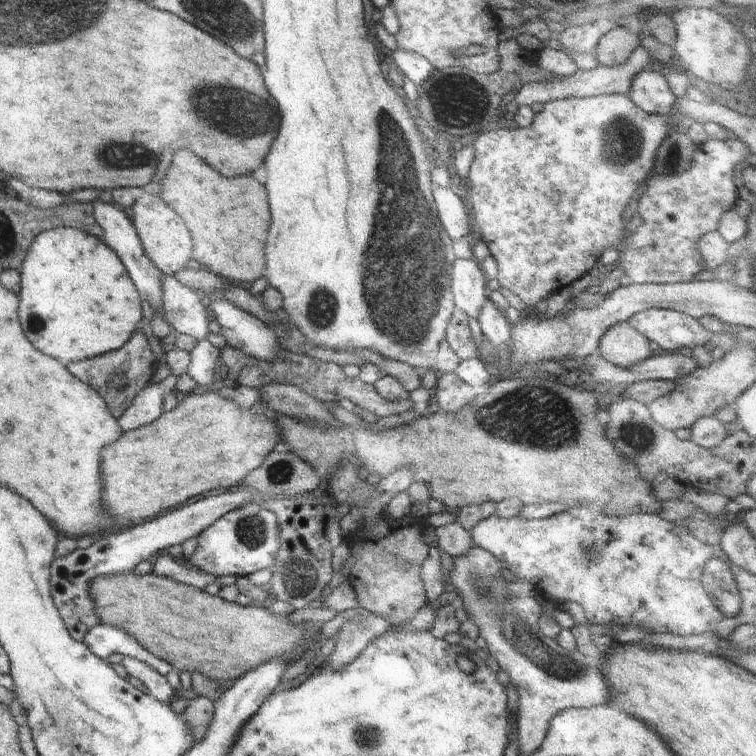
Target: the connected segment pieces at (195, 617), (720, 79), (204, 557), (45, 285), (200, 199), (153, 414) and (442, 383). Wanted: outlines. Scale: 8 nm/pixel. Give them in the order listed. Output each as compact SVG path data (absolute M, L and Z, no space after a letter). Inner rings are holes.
M130 570L116 576L96 576L96 579L90 582L88 592L92 594L100 623L128 632L146 652L165 660L180 673L200 672L206 678L220 683L236 680L238 676L260 664L282 656L284 652L301 657L304 654L302 650L310 650L314 639L321 632L322 623L304 621L299 626L294 626L290 624L287 615L272 614L265 605L241 606L235 602L223 601L222 598L212 596L198 587L178 583L172 578L158 576L153 572L136 575Z
M681 8L670 10L668 14L672 14L676 20L674 52L681 64L684 64L684 70L715 84L719 91L734 90L740 86L740 82L746 80L754 56L744 34L720 12L714 12L712 8Z
M245 504L227 512L197 538L198 546L187 564L202 573L218 577L226 575L232 579L249 576L259 570L272 569L282 544L276 516L256 504Z
M74 227L39 233L22 263L20 324L40 352L56 360L100 356L128 342L142 318L141 298L118 254L98 237Z
M176 150L170 166L172 168L162 184L160 196L186 222L194 240L192 258L206 266L206 270L236 285L248 287L256 278L262 278L264 240L270 224L270 208L264 186L260 186L252 176L224 178L190 150Z
M170 373L168 378L164 378L162 382L151 382L142 388L134 397L132 404L126 407L126 412L118 418L120 428L122 430L132 430L138 426L148 426L152 424L156 418L160 418L163 413L164 396L175 389L179 376Z
M455 372L443 373L433 391L433 399L438 402L440 412L446 414L460 412L460 408L470 404L474 397L473 386L462 382Z

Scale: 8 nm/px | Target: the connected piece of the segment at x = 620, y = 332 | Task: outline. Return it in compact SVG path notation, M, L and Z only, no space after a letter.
M628 321L610 326L600 338L599 348L600 358L623 369L654 354L650 341Z

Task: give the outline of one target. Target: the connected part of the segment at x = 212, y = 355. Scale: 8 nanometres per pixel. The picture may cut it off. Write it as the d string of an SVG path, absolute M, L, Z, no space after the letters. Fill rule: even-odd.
M204 339L199 340L189 354L188 374L200 390L205 390L207 386L214 384L217 378L214 370L220 364L221 349Z

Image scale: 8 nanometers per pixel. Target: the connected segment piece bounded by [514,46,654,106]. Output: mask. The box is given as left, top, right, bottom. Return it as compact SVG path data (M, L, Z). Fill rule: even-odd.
M636 48L632 52L632 56L620 64L620 66L614 66L614 68L606 68L606 66L598 65L596 68L588 70L578 70L576 74L572 76L566 76L562 78L562 82L552 82L552 84L526 84L518 90L518 94L514 96L516 104L518 106L530 106L530 104L541 103L546 104L548 102L555 100L566 100L569 98L586 98L586 97L595 97L598 95L608 95L608 94L626 94L630 92L630 86L632 86L632 80L638 72L642 70L650 70L650 66L653 64L652 56L646 48Z

